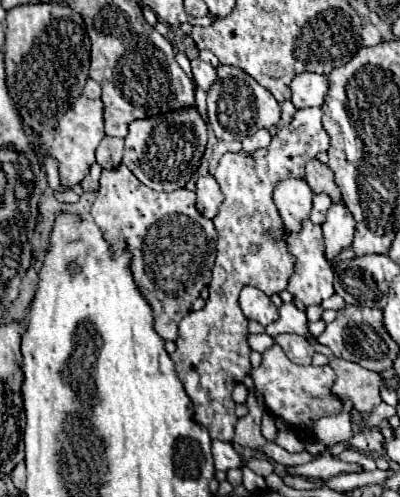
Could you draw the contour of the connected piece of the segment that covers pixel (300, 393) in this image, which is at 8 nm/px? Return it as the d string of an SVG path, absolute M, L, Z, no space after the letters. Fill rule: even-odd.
M274 342L264 354L262 364L252 370L254 386L264 394L264 402L274 416L284 418L292 428L304 428L310 420L338 414L342 410L342 402L330 394L330 386L336 374L330 366L300 366L288 360L284 350Z

